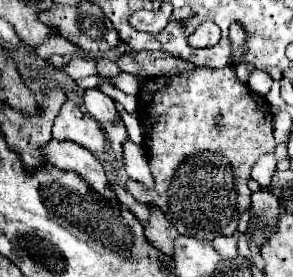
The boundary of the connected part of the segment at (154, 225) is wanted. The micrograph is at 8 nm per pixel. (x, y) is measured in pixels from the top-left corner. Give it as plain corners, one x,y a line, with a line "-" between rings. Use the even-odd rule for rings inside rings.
153,210
151,212
151,218
145,224
145,230
147,230
147,240
151,240
155,248
159,248
163,254
171,254
173,252
173,244
175,244
175,238
179,236
179,232
165,218
165,214
161,210

